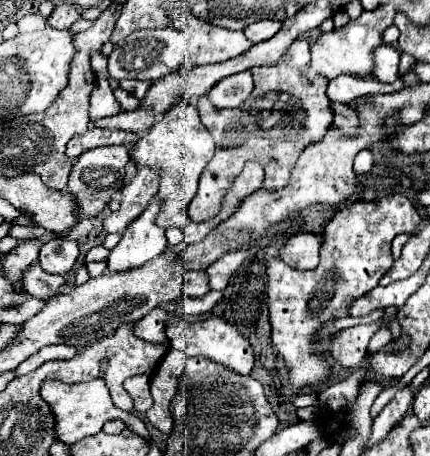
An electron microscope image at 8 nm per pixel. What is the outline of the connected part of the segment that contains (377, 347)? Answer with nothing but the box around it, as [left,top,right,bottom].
[369,329,391,353]

